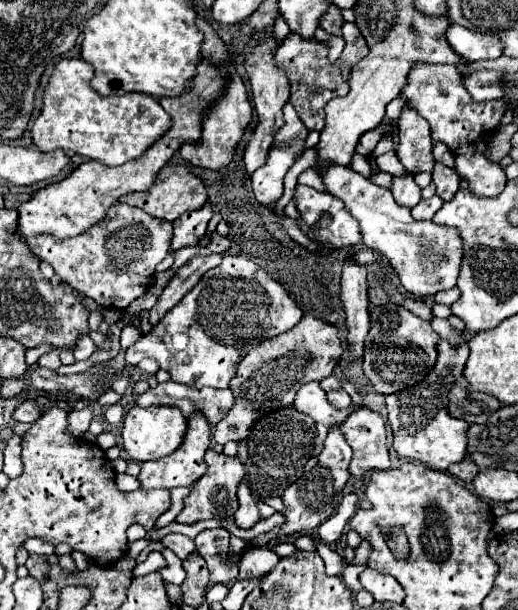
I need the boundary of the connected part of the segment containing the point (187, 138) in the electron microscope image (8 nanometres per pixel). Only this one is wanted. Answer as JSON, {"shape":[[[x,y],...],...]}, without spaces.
{"shape":[[[201,62],[197,66],[195,78],[189,82],[187,90],[175,98],[159,98],[159,104],[171,116],[171,128],[153,142],[139,158],[125,162],[123,166],[109,168],[101,162],[83,162],[77,166],[65,180],[49,184],[37,190],[31,200],[19,206],[19,224],[17,236],[27,240],[29,236],[51,234],[57,240],[67,240],[71,236],[79,236],[87,232],[93,224],[99,224],[107,210],[129,192],[143,192],[155,184],[159,170],[171,160],[171,156],[181,148],[183,142],[197,142],[201,134],[201,112],[221,94],[225,84],[225,74],[215,66]]]}

